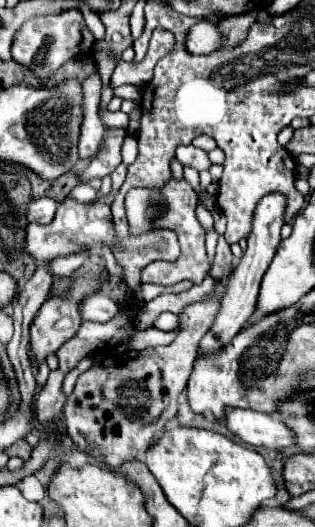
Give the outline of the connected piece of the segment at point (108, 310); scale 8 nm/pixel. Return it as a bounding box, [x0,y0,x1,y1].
[80,292,120,322]

